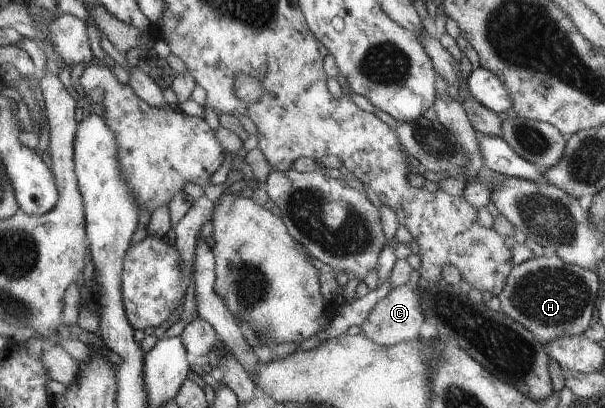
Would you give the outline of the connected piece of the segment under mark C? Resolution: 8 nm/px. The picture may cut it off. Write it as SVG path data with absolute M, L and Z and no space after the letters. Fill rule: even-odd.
M414 272L408 283L392 289L384 299L378 301L374 309L370 311L366 322L360 325L360 334L372 339L373 343L386 345L386 347L420 336L420 327L426 321L422 311L422 293L418 293L420 278L418 273Z

